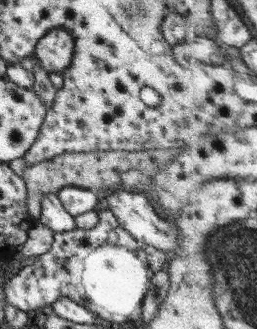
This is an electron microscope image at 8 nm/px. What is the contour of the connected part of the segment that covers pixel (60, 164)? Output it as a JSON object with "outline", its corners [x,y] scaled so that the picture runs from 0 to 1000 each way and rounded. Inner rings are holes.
{"outline":[[[486,456],[237,465],[222,477],[198,477],[128,502],[105,498],[89,517],[89,544],[105,571],[113,647],[144,672],[160,647],[167,596],[187,587],[222,590],[249,568],[284,565],[342,578],[467,571],[471,529],[525,508],[525,468]]]}

